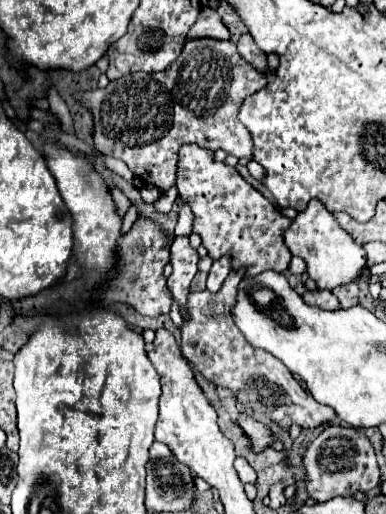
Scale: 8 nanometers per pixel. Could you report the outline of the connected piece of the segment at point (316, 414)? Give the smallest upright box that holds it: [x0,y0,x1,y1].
[180,270,336,430]

